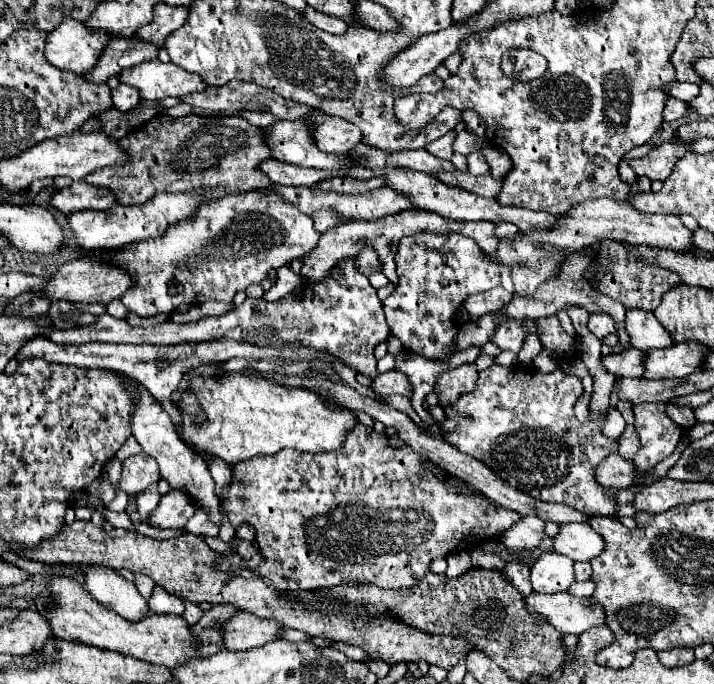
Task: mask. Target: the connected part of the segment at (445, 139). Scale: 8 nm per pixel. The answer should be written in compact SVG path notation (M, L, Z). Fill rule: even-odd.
M450 131L448 135L442 135L440 139L432 141L426 145L426 151L440 157L440 159L450 159L452 157L452 141L456 137L456 131Z

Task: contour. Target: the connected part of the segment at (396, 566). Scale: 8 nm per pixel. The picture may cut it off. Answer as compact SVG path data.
M356 423L354 429L346 435L346 441L340 451L312 455L312 453L284 449L284 451L278 451L276 455L256 455L252 459L234 463L232 465L232 481L228 483L228 491L224 491L224 495L220 499L220 507L228 515L228 519L234 527L244 525L244 523L254 527L258 549L264 555L264 561L260 563L260 567L256 571L260 571L260 575L266 575L278 591L314 591L320 587L326 589L326 587L334 587L334 585L352 585L352 583L356 583L356 585L358 583L372 583L382 589L414 587L430 571L430 563L434 559L446 557L454 549L468 551L468 549L472 549L472 543L482 543L486 539L492 539L492 535L500 537L510 525L520 521L520 515L516 515L510 509L504 509L504 507L494 509L492 503L484 495L480 495L480 503L476 503L476 499L464 499L464 495L456 495L456 491L448 491L448 487L444 487L444 483L436 483L436 479L432 479L432 475L428 475L428 471L424 471L424 467L420 467L420 459L426 459L426 457L414 453L410 447L392 449L388 445L388 439L382 433L376 433L374 429L370 429L362 423Z

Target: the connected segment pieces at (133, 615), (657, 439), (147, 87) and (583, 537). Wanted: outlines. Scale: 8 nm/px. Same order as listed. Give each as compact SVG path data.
M90 563L82 567L82 573L84 587L102 607L118 613L128 621L140 621L146 615L148 605L138 593L136 585L132 581L126 581L114 569Z
M640 403L632 411L640 439L634 465L642 471L650 471L676 449L682 429L666 415L666 403Z
M158 59L140 63L120 73L120 83L138 89L142 101L160 101L162 97L184 97L194 91L202 91L204 83L196 75L180 69L174 63L162 63Z
M562 523L560 533L552 539L552 549L560 555L570 557L572 561L590 561L592 557L600 555L600 551L604 549L604 541L588 523Z

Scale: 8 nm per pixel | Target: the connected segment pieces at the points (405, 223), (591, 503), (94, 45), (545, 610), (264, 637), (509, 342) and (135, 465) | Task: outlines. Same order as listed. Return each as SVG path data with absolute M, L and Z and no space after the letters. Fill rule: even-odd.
M408 209L408 211L402 211L402 213L396 213L396 215L386 215L386 217L380 217L380 219L370 219L370 221L364 221L364 223L348 223L348 225L340 225L336 227L336 231L326 231L318 245L308 253L304 255L302 259L302 269L300 269L300 277L304 281L310 281L310 283L318 283L320 279L324 279L328 275L328 271L332 267L336 267L338 261L346 259L346 257L354 257L356 251L360 249L360 243L372 243L372 247L376 247L376 253L380 255L380 261L384 263L384 275L392 281L392 285L396 287L398 285L398 275L396 275L396 265L390 263L390 257L394 257L394 251L392 247L398 245L398 241L402 237L408 237L408 235L416 235L416 233L436 233L436 235L448 235L448 233L462 233L466 237L472 237L480 247L484 247L484 251L488 249L494 249L498 245L498 239L494 235L494 229L496 229L496 223L490 223L490 221L470 221L470 223L458 223L458 221L448 221L444 219L442 215L436 215L436 213L430 213L430 211L418 211L418 209Z
M492 365L480 371L476 383L478 387L474 391L460 395L460 399L444 407L446 419L440 423L444 441L488 465L502 481L534 499L542 499L546 503L562 503L588 515L616 515L616 499L608 499L604 493L606 489L594 483L596 463L600 463L616 443L602 435L606 419L588 419L584 425L576 419L574 403L582 395L582 383L576 375L568 375L562 369L544 375L534 367Z
M64 19L46 35L44 57L58 69L84 75L84 71L92 71L96 55L100 55L104 43L108 43L108 39L104 39L100 31L86 31L84 23Z
M532 593L524 597L530 613L542 615L556 631L572 635L582 635L590 627L604 625L604 611L600 611L596 605L590 605L590 601L592 599L576 599L570 593Z
M238 611L220 627L222 643L228 651L246 651L274 641L278 631L280 625L270 619L256 619L256 615L244 615L244 611Z
M502 321L496 325L496 331L494 335L490 337L490 341L494 345L498 345L502 351L514 351L518 353L522 343L524 343L524 335L528 333L536 333L536 327L534 327L534 321L532 323L512 323L512 321Z
M138 453L128 457L122 463L122 477L118 487L126 493L126 495L138 495L140 491L144 491L148 485L156 483L160 479L160 473L156 471L156 463L152 463L152 459L148 459L148 455Z

